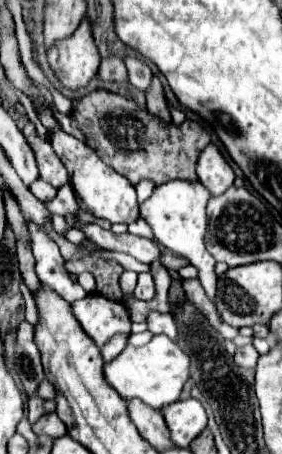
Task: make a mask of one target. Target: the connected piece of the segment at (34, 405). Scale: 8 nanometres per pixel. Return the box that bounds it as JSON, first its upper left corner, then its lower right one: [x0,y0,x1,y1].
[28,396,56,424]

